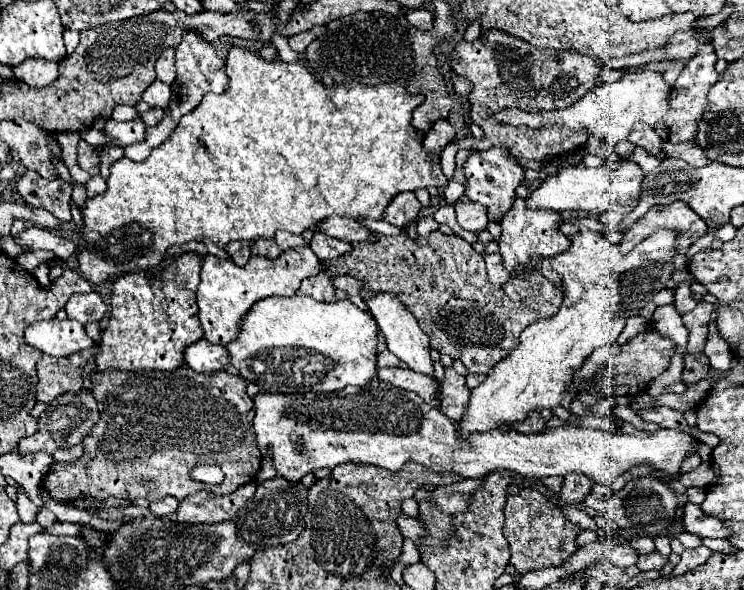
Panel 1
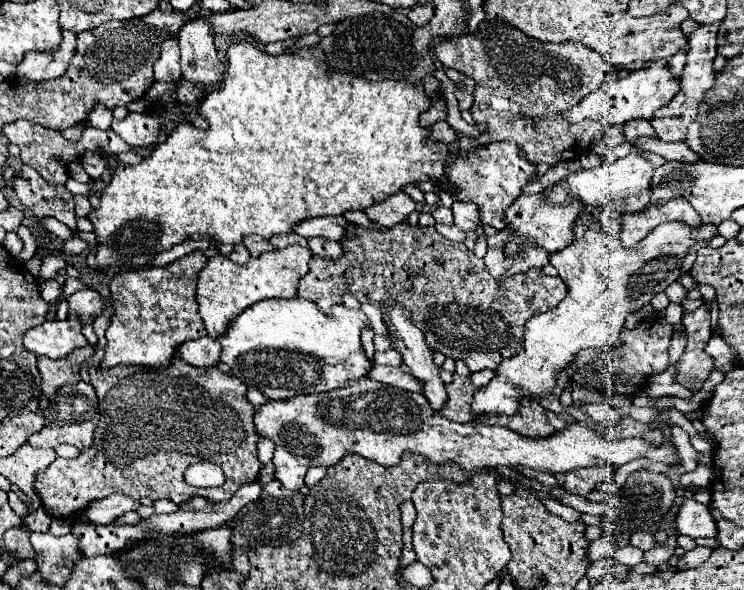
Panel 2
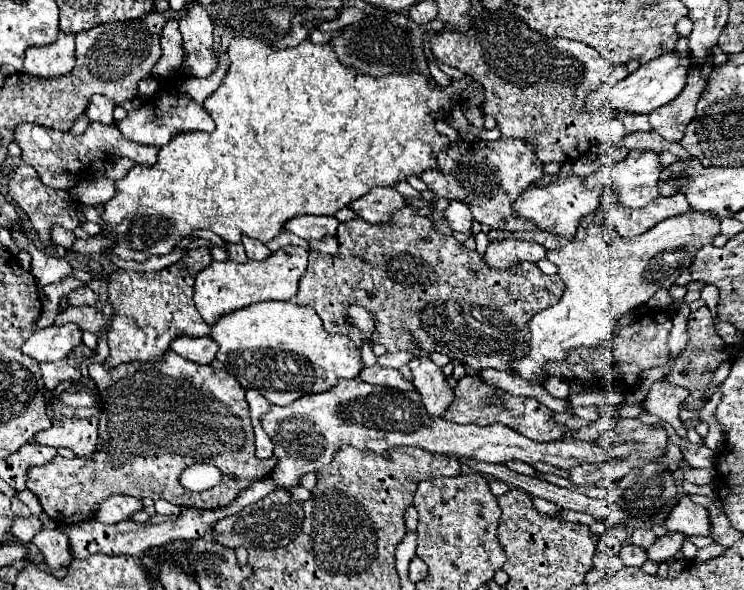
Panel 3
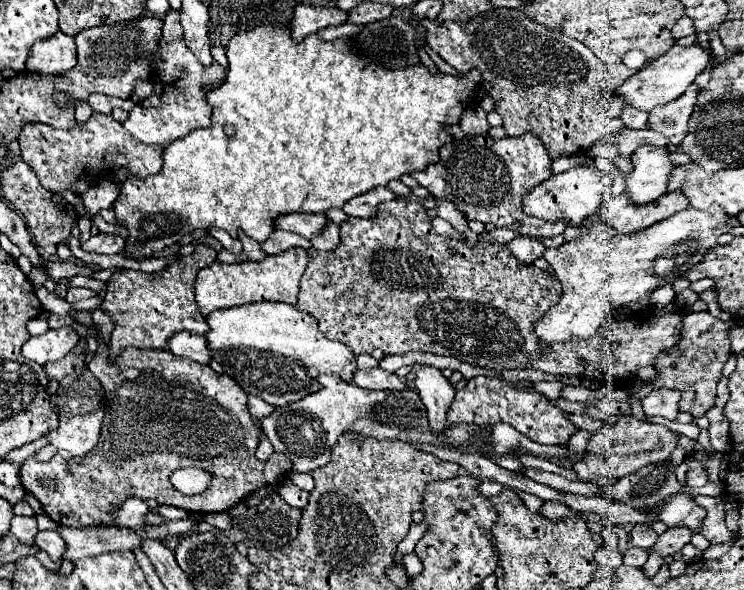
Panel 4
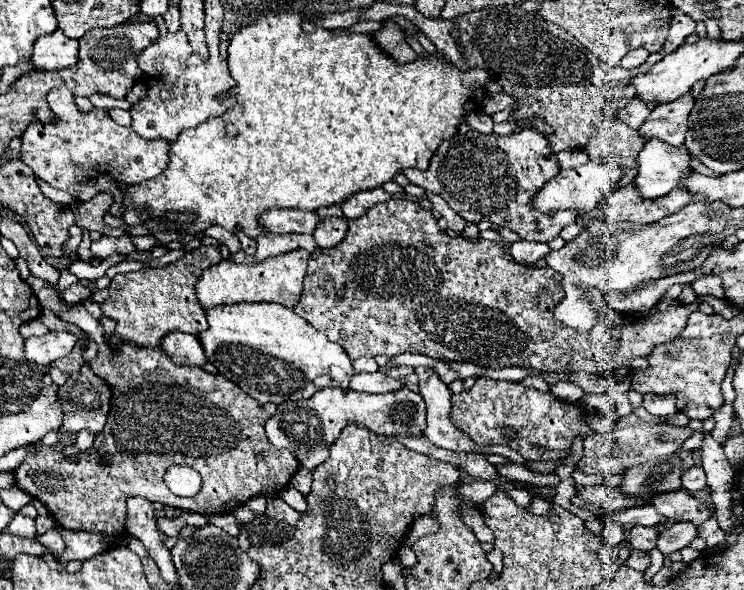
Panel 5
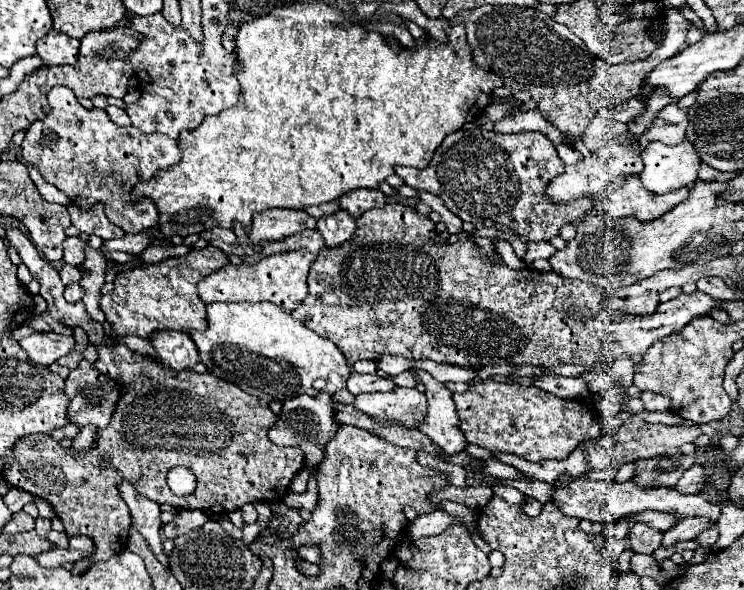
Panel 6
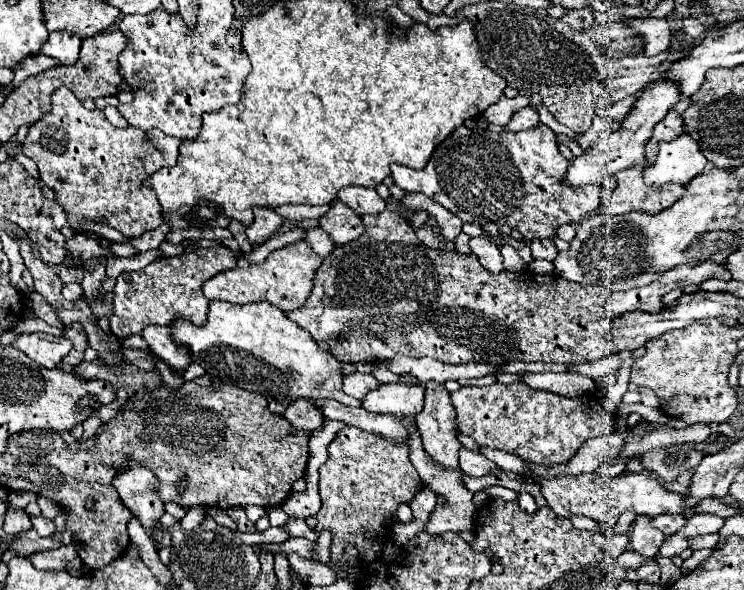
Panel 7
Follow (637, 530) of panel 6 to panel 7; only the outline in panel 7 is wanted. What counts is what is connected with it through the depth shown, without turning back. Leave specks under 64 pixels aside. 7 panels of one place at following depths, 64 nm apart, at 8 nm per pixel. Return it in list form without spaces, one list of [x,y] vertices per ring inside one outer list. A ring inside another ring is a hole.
[[[636,516],[632,530],[630,530],[630,544],[634,552],[654,558],[664,540],[666,536],[660,530],[650,526],[650,516]]]

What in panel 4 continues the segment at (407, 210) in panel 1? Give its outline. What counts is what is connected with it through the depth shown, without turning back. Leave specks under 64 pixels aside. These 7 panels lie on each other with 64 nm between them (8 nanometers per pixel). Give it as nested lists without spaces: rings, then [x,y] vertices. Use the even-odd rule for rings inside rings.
[[[372,188],[364,196],[356,196],[344,204],[344,212],[348,216],[358,216],[358,218],[374,218],[378,214],[378,204],[396,200],[396,194],[390,188]]]

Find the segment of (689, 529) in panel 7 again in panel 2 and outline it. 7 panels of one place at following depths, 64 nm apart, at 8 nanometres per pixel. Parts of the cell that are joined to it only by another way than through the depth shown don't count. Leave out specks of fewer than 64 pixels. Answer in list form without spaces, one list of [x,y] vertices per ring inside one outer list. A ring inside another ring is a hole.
[[[670,536],[664,546],[654,546],[652,550],[644,552],[644,562],[658,568],[660,564],[668,562],[674,556],[674,548],[676,548],[676,536]]]

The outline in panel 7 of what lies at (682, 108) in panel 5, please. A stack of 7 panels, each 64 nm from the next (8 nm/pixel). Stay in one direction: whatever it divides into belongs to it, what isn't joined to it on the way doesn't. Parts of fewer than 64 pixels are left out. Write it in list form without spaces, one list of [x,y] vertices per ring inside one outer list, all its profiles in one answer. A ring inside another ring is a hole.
[[[670,110],[656,126],[652,132],[652,138],[646,142],[646,158],[652,160],[652,156],[656,154],[656,144],[658,142],[670,142],[676,140],[678,136],[682,136],[684,132],[684,118],[682,114],[678,114],[676,110]]]

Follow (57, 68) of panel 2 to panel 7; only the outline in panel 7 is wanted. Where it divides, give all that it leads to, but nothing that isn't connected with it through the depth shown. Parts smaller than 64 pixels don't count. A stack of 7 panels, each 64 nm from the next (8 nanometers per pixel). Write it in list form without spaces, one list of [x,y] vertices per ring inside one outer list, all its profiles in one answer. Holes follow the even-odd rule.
[[[52,32],[48,42],[42,44],[40,52],[44,56],[50,56],[54,60],[58,60],[60,64],[74,64],[78,60],[78,52],[80,52],[80,38],[72,36],[68,32]]]

